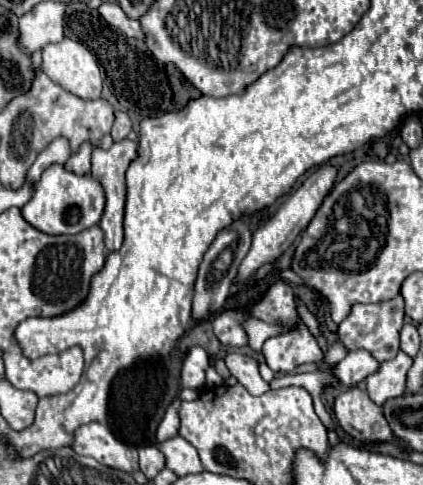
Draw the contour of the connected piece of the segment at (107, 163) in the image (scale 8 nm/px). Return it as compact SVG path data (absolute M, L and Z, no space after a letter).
M120 140L114 142L112 148L102 150L102 148L94 148L92 152L92 176L104 186L106 190L106 208L104 208L104 216L100 220L100 228L104 230L106 236L106 248L108 250L118 250L124 238L124 230L122 230L122 222L124 222L124 206L126 206L126 168L128 164L136 158L136 142L132 140Z

